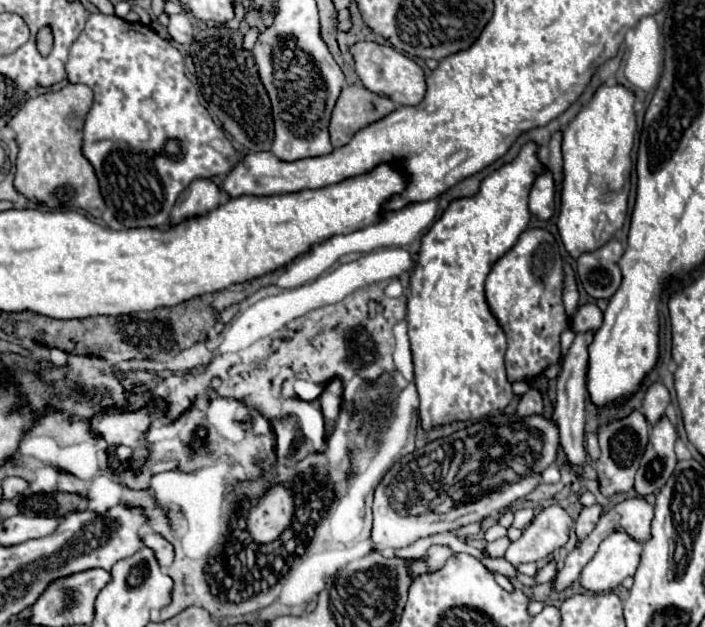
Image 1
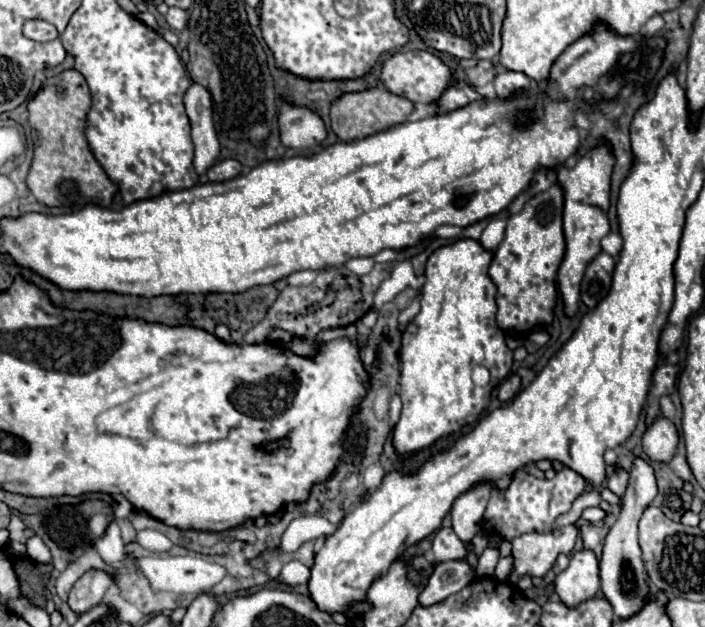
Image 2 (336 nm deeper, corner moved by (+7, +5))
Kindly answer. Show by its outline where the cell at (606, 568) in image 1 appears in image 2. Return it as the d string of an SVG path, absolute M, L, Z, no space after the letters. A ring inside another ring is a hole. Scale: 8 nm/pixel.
M580 550L570 556L570 564L556 576L556 594L568 608L578 608L582 602L596 596L600 590L600 570L594 552Z

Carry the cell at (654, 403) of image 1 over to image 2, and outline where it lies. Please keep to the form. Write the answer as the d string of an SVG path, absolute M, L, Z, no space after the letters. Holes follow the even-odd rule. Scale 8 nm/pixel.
M660 416L644 434L644 440L642 440L642 448L644 452L648 454L650 460L654 462L670 462L676 454L676 446L678 446L678 432L676 432L676 426Z

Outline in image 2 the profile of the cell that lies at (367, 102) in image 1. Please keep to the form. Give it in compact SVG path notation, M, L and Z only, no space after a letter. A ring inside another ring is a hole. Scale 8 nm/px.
M370 88L364 92L352 92L344 94L340 100L336 100L330 108L330 118L332 118L332 130L334 134L348 142L348 140L358 140L382 130L388 130L396 124L406 122L406 118L414 112L414 104L408 98L396 96L388 92L386 88Z

